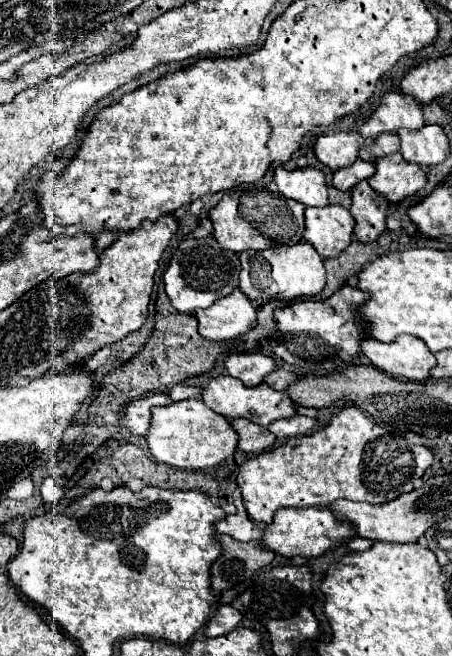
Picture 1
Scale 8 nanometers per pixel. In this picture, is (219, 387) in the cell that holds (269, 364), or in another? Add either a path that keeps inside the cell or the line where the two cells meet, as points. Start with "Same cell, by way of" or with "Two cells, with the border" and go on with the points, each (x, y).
Two cells, with the border (228, 375), (233, 376), (238, 380), (241, 380), (241, 383), (244, 383), (246, 386), (249, 387), (259, 386), (264, 381)

